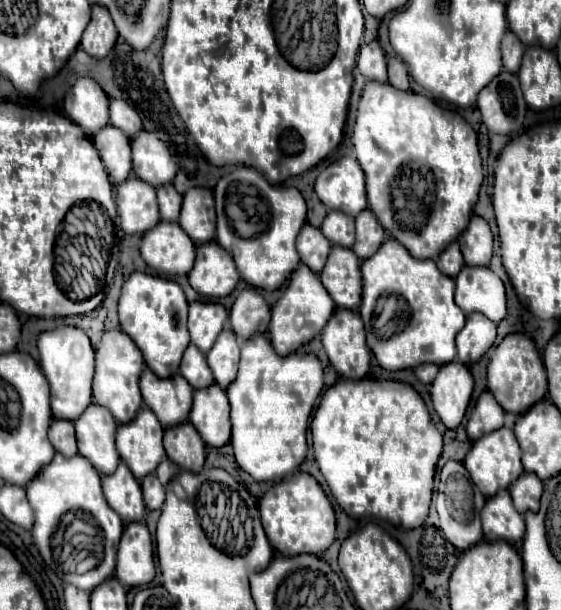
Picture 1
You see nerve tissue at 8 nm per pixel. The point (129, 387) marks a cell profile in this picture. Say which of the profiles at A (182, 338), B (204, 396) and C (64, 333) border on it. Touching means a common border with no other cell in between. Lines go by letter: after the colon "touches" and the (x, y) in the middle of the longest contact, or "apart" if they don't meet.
A: touches (135, 345)
B: apart
C: touches (93, 375)

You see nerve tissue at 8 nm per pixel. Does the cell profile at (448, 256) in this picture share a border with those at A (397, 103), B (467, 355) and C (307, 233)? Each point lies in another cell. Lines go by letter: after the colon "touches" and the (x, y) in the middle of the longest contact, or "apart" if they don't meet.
A: touches (445, 248)
B: apart
C: apart

